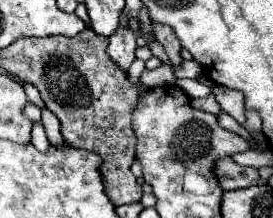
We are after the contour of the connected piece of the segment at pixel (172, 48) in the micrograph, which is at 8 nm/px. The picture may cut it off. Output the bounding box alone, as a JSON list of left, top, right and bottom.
[151,22,183,64]

